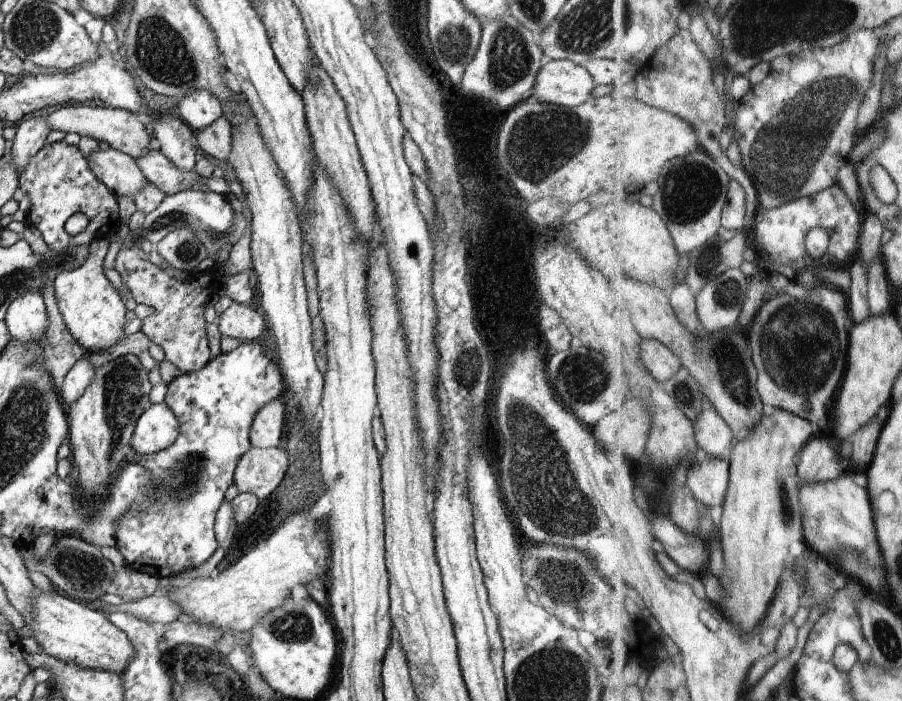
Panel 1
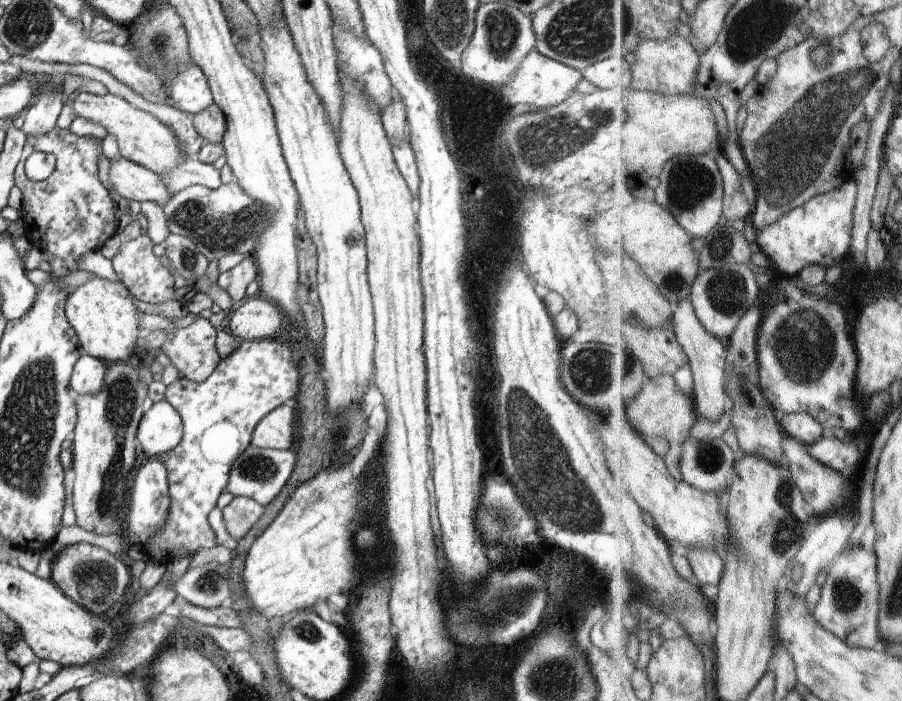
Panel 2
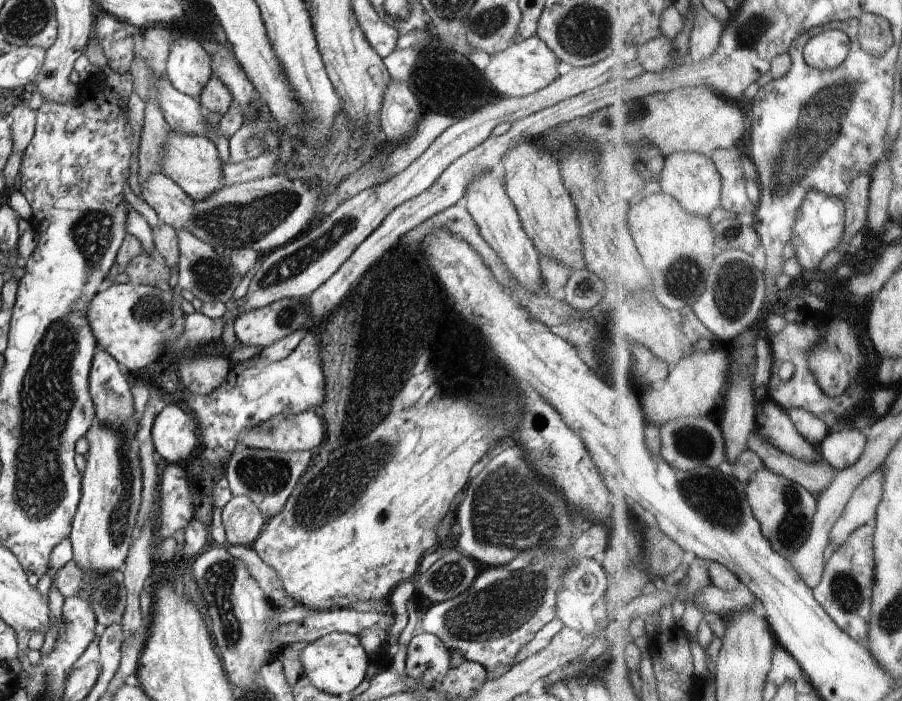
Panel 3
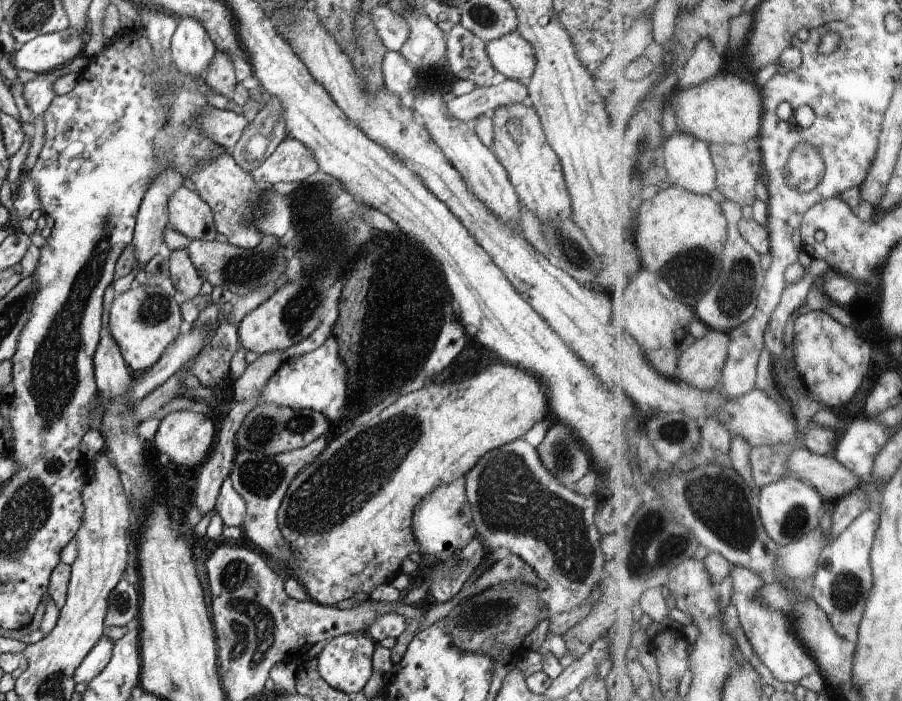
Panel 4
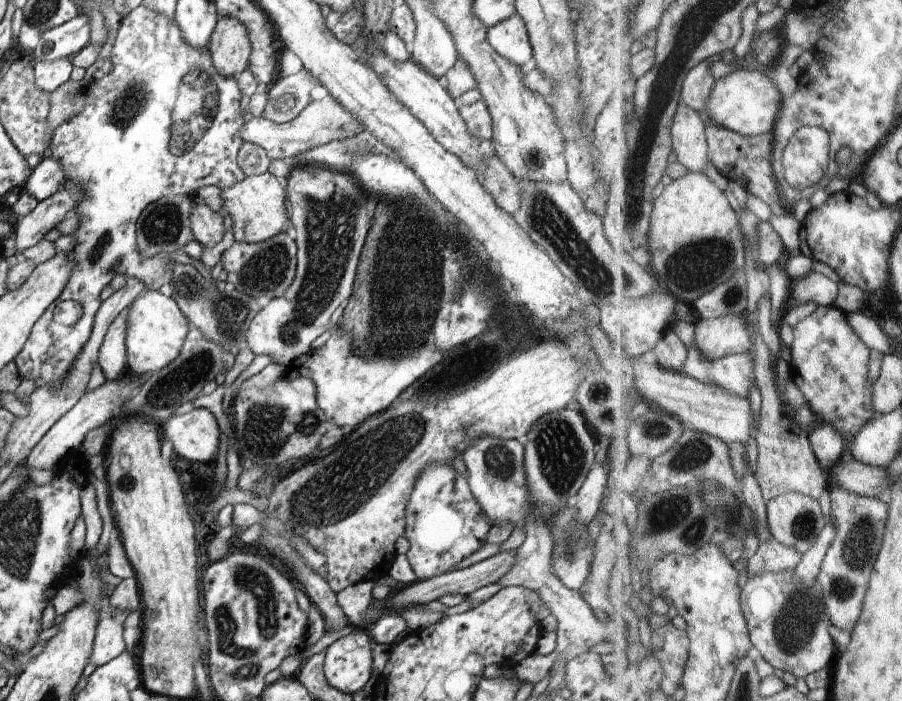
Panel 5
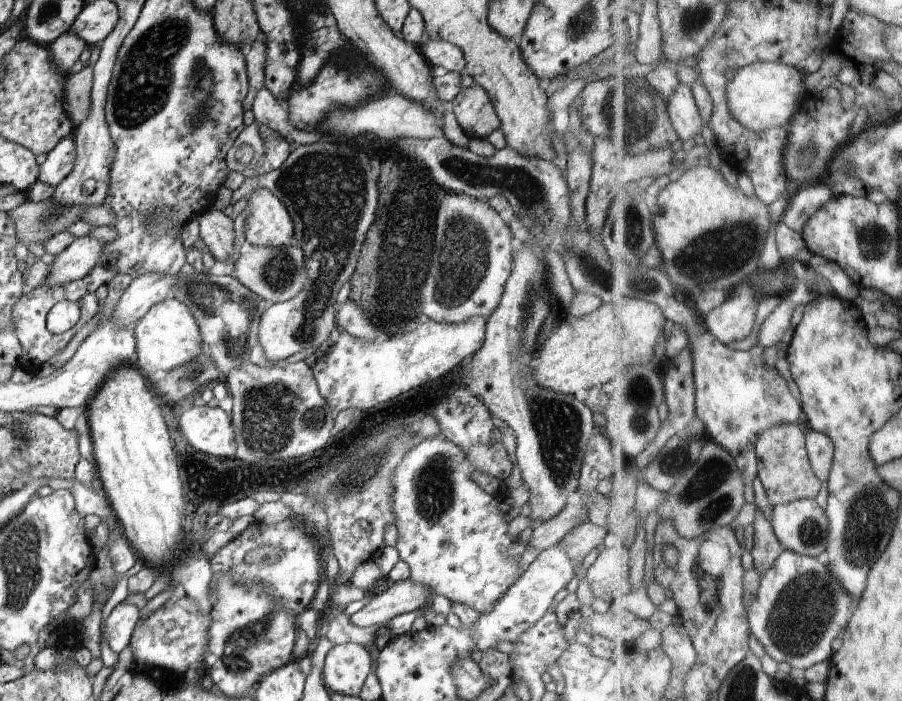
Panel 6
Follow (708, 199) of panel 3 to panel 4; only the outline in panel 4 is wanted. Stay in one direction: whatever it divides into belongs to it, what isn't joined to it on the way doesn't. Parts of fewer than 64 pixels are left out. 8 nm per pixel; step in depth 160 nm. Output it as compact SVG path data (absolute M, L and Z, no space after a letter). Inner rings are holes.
M680 129L665 144L663 155L676 185L706 194L719 188L719 168L707 140Z

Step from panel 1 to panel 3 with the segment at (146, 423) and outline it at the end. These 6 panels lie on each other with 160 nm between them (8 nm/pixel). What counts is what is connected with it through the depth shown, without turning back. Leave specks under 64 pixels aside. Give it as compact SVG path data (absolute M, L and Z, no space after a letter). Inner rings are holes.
M181 404L160 405L152 424L152 442L155 452L164 460L186 465L198 447L196 418Z

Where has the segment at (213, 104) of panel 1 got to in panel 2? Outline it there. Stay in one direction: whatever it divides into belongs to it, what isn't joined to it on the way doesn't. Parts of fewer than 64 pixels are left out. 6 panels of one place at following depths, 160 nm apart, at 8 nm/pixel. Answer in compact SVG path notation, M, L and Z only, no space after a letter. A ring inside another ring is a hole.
M194 61L182 67L170 85L174 106L195 115L213 103L213 94L204 71Z

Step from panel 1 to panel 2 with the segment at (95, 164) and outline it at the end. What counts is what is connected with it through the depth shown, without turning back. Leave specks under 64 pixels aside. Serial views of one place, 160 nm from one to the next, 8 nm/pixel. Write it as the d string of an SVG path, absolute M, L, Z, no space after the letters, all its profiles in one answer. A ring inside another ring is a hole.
M124 157L111 163L110 176L113 187L129 201L150 201L163 207L174 195L155 172Z

